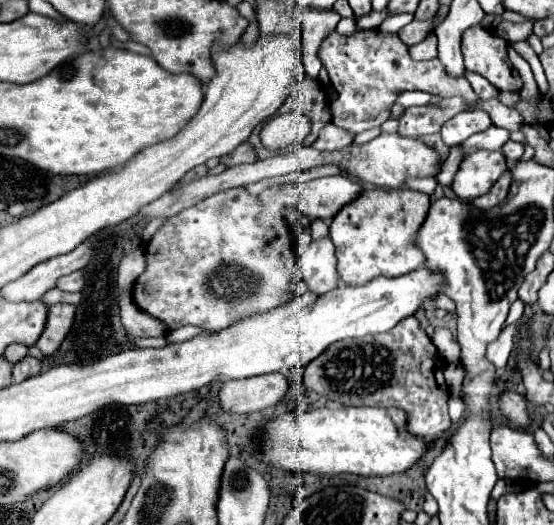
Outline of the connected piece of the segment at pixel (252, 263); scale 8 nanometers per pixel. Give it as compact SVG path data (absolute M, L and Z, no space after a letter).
M231 188L213 194L201 200L201 204L169 218L151 238L145 246L147 268L133 284L133 300L141 310L161 320L169 330L185 324L203 330L223 330L249 314L269 312L297 296L293 272L285 266L281 252L281 248L293 248L293 242L293 234L289 234L287 240L277 236L275 228L263 220L261 202L245 188Z

